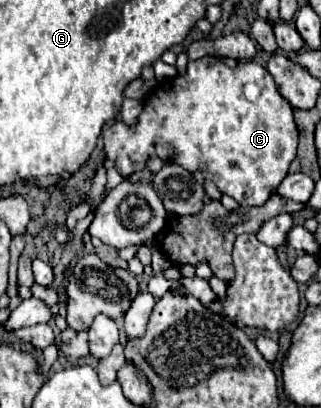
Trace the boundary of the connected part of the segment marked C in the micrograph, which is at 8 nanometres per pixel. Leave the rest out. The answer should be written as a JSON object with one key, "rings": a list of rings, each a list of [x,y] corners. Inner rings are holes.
{"rings":[[[216,57],[188,61],[186,73],[158,87],[144,101],[144,109],[138,115],[136,125],[124,125],[124,121],[116,121],[114,125],[104,127],[102,137],[106,159],[114,161],[116,171],[122,177],[142,171],[144,165],[156,155],[164,163],[176,163],[190,173],[208,173],[204,177],[214,181],[224,195],[234,197],[242,207],[258,207],[272,197],[272,191],[276,191],[280,181],[288,175],[288,167],[296,157],[298,141],[292,107],[280,97],[272,75],[254,61],[228,67]]]}

